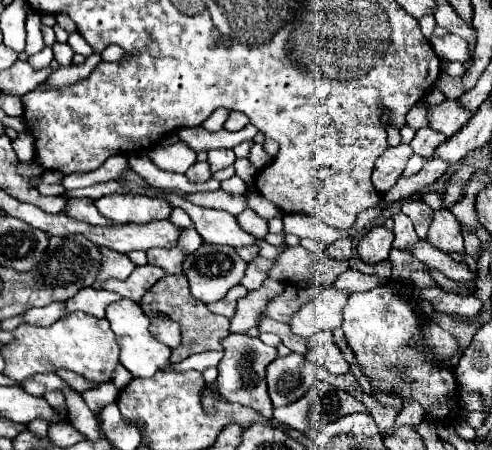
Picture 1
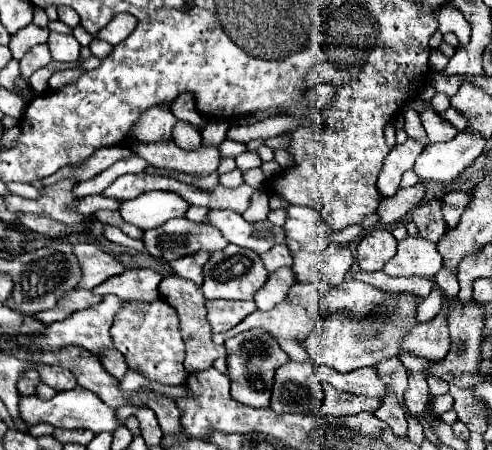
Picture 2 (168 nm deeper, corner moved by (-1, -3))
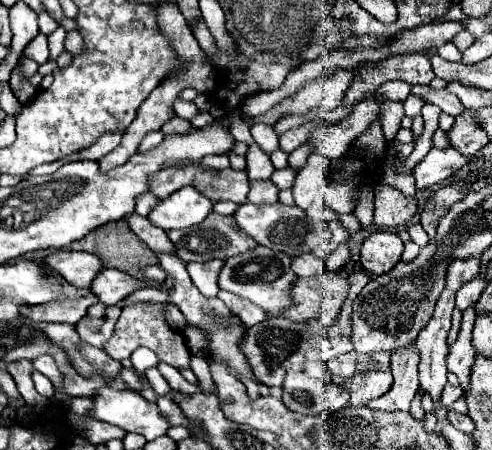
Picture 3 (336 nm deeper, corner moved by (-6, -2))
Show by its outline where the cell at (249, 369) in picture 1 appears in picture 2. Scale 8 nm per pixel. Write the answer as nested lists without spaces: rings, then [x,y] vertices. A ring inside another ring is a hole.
[[[263,329],[243,331],[243,333],[227,339],[225,349],[227,349],[227,377],[231,381],[231,397],[235,401],[255,407],[255,409],[269,407],[275,369],[281,367],[283,363],[287,363],[289,357],[281,351],[281,347],[275,343],[275,339],[269,333],[265,333]]]

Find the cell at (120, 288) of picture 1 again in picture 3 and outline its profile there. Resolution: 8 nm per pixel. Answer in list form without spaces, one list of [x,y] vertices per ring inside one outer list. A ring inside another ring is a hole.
[[[104,268],[104,270],[100,270],[100,274],[96,274],[90,288],[100,298],[100,302],[118,304],[120,300],[124,300],[134,290],[140,290],[140,288],[146,288],[146,286],[148,284],[128,276],[126,272]]]

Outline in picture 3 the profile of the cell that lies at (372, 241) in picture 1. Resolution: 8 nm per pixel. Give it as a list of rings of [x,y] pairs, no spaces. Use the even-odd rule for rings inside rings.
[[[386,230],[374,232],[362,244],[360,250],[362,268],[376,276],[386,274],[398,264],[398,260],[402,258],[402,250],[404,244],[394,232],[386,232]]]

